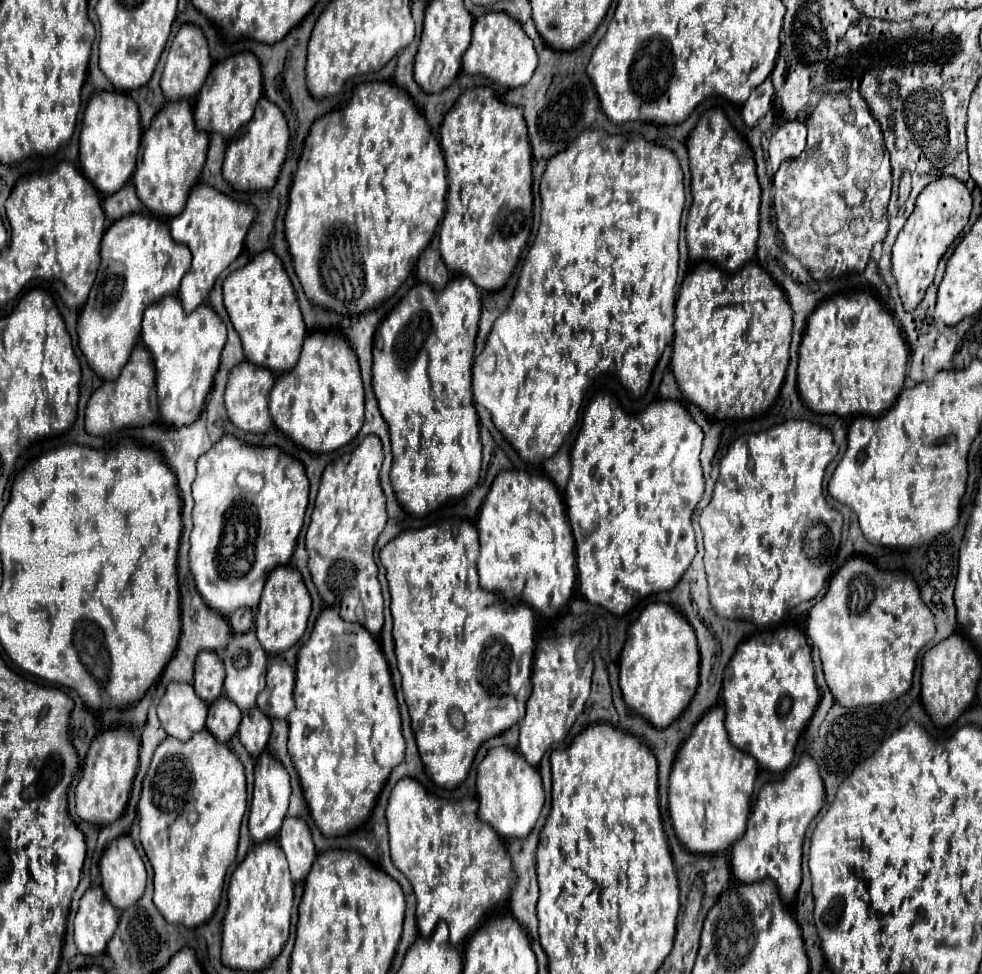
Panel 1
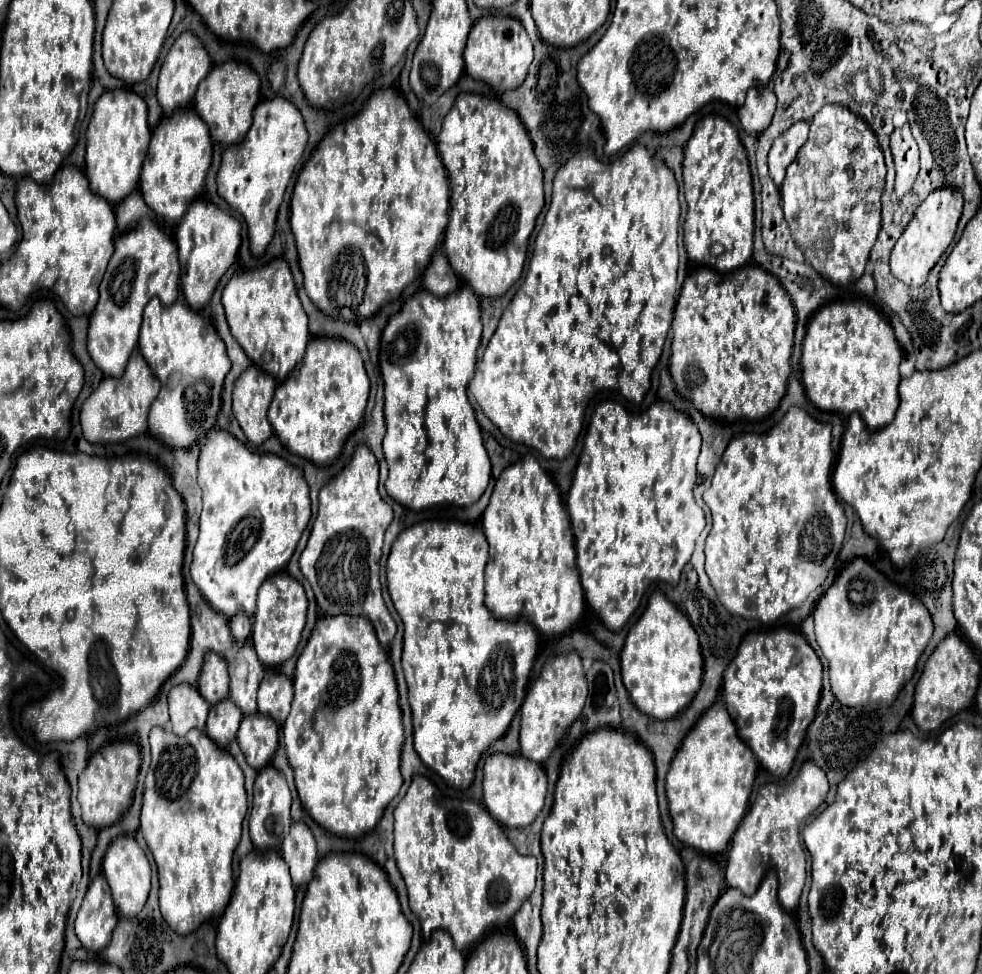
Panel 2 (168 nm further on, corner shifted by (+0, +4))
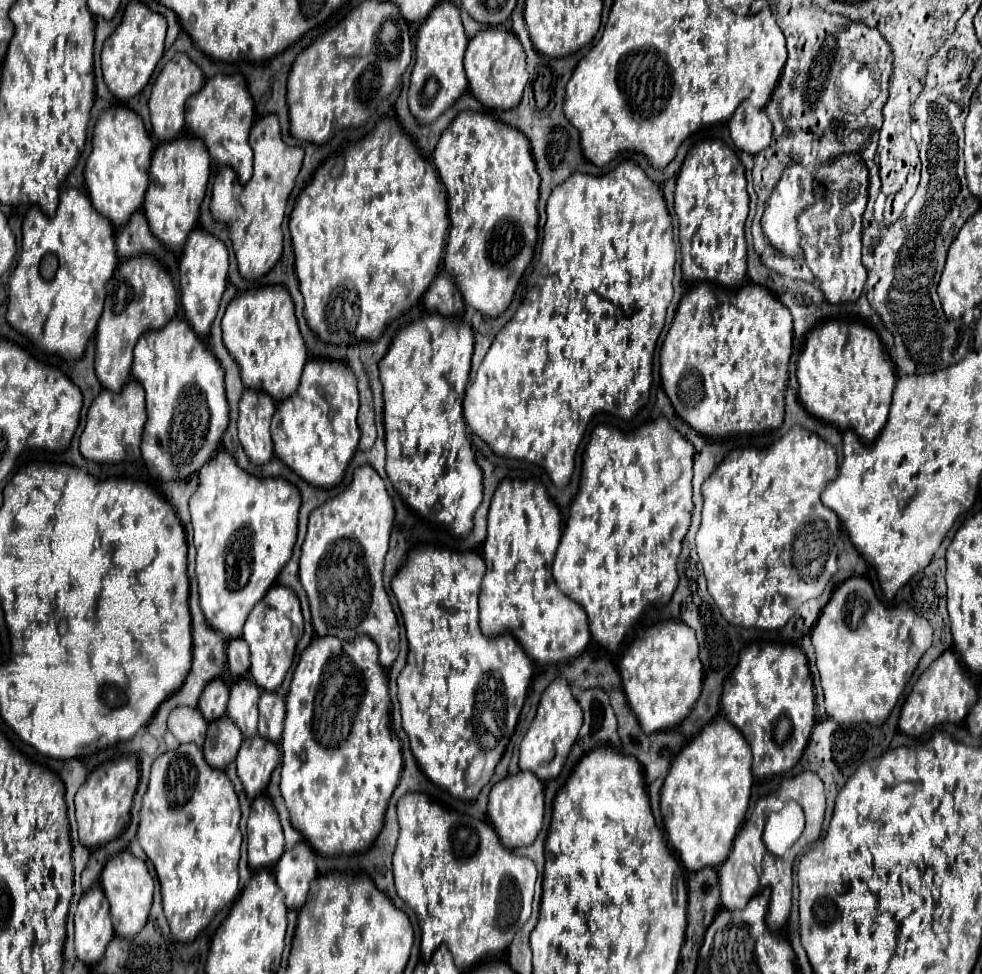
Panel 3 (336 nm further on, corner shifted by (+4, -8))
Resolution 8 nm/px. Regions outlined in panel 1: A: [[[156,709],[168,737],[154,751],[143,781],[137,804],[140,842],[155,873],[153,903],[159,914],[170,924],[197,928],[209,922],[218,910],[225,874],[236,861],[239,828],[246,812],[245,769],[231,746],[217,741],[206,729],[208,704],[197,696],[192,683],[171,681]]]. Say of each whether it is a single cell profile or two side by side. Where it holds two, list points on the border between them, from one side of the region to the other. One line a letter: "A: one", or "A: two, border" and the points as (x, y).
A: two, border (205, 728), (195, 732), (187, 740), (168, 736)

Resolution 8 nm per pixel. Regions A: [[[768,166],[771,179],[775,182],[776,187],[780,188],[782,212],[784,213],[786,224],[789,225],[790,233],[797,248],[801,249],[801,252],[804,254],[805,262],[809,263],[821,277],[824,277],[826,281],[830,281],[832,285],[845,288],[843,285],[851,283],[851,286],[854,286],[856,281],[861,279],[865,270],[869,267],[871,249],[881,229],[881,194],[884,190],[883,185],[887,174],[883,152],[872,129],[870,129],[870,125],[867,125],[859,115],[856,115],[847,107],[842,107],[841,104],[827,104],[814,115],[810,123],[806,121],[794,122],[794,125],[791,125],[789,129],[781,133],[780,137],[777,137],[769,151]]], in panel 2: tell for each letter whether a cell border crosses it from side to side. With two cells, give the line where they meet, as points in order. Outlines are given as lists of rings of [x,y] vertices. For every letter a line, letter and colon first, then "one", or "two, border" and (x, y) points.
A: two, border (810, 123), (807, 140), (798, 149), (794, 159), (786, 167), (781, 187)

